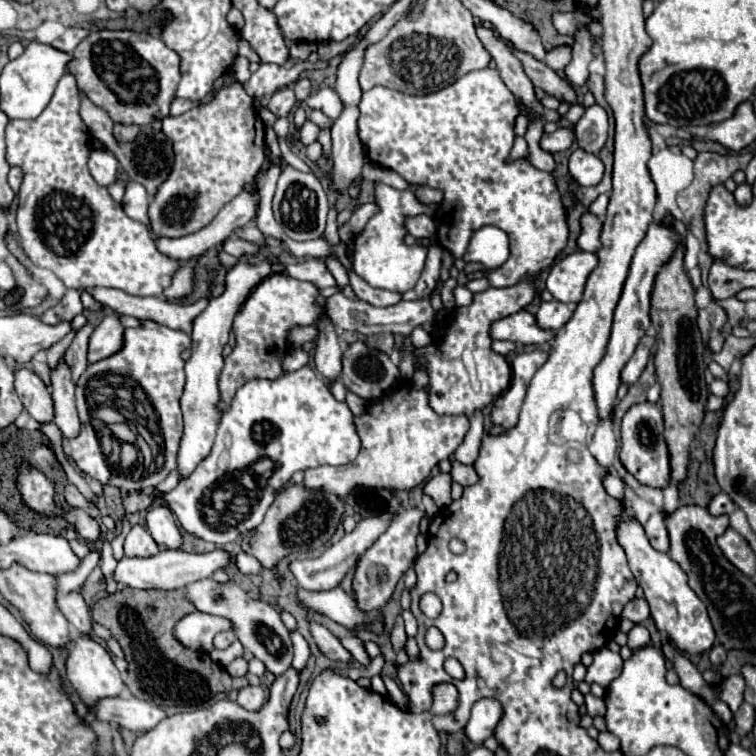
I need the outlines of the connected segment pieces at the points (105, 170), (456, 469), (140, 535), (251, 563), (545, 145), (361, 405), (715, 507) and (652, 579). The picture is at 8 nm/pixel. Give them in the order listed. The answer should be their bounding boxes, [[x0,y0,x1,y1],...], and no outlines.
[[89,150,119,186],[449,460,477,486],[125,524,159,556],[235,552,263,574],[541,128,575,152],[347,392,367,416],[707,492,735,516],[619,500,715,654]]

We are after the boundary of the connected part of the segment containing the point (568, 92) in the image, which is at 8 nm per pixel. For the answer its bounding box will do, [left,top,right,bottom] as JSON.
[505,40,575,104]

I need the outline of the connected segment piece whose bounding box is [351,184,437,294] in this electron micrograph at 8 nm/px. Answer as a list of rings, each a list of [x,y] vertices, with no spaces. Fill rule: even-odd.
[[[383,184],[377,186],[377,204],[379,204],[379,212],[365,224],[361,234],[353,236],[355,250],[353,250],[351,270],[373,288],[383,288],[383,290],[403,294],[417,284],[427,258],[427,246],[405,244],[405,236],[407,236],[405,222],[407,218],[413,218],[419,214],[435,214],[437,204],[425,204],[415,196],[415,192],[409,192],[409,190],[401,192]]]

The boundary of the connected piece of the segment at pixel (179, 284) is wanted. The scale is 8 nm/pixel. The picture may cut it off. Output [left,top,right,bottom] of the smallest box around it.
[163,260,195,300]

